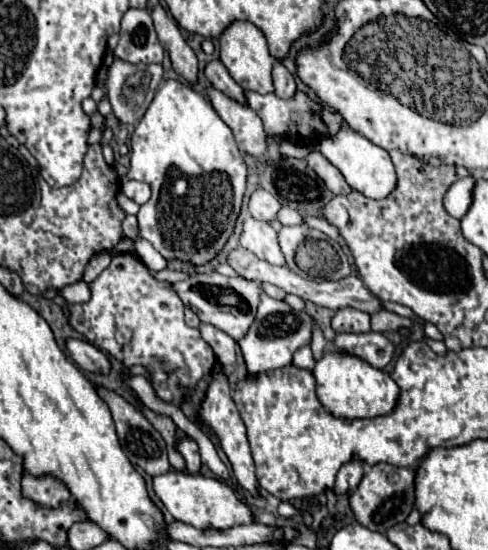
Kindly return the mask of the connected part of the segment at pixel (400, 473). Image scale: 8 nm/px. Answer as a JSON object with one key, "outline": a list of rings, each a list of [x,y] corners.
{"outline":[[[377,463],[367,467],[359,487],[349,495],[349,509],[353,511],[355,519],[363,527],[379,533],[385,533],[389,527],[403,523],[413,509],[413,477],[415,477],[413,467],[405,469],[389,463]]]}

